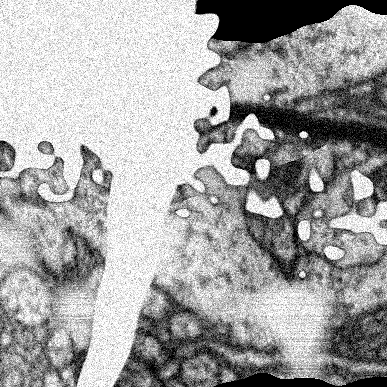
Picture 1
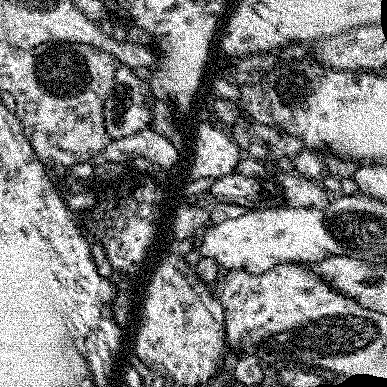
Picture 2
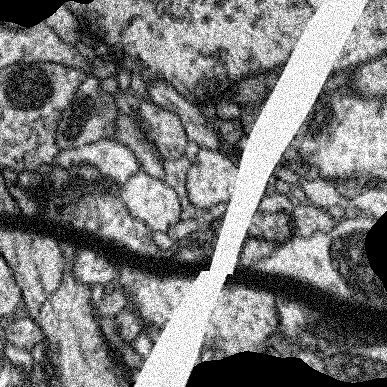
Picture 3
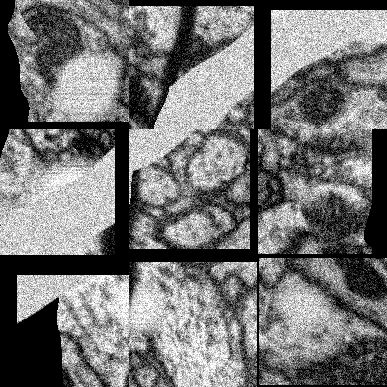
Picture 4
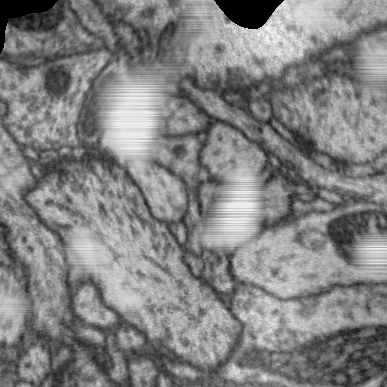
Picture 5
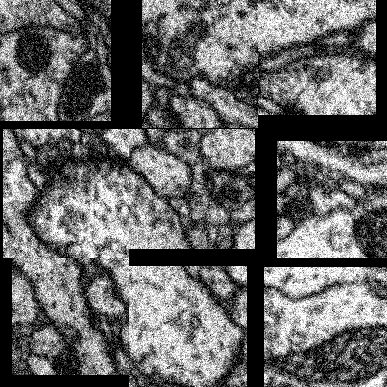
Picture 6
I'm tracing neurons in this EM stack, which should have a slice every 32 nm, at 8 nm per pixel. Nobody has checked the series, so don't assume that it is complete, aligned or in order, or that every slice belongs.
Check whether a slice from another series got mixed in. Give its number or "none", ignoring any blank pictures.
none

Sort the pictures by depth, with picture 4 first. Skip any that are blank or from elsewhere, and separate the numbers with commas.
4, 2, 3, 6, 5, 1

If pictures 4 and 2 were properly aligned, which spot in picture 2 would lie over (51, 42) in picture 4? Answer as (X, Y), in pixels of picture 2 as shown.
(62, 75)

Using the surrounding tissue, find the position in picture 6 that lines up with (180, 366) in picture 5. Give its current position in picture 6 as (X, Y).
(165, 386)

